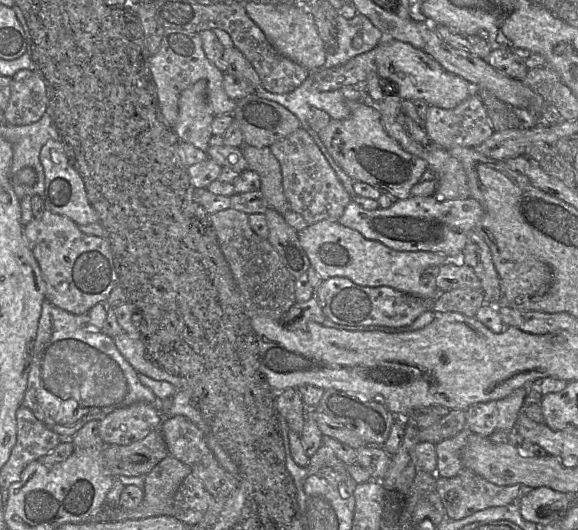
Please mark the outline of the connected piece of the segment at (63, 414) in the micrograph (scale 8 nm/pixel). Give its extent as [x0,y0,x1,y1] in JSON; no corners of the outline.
[22,300,156,439]

